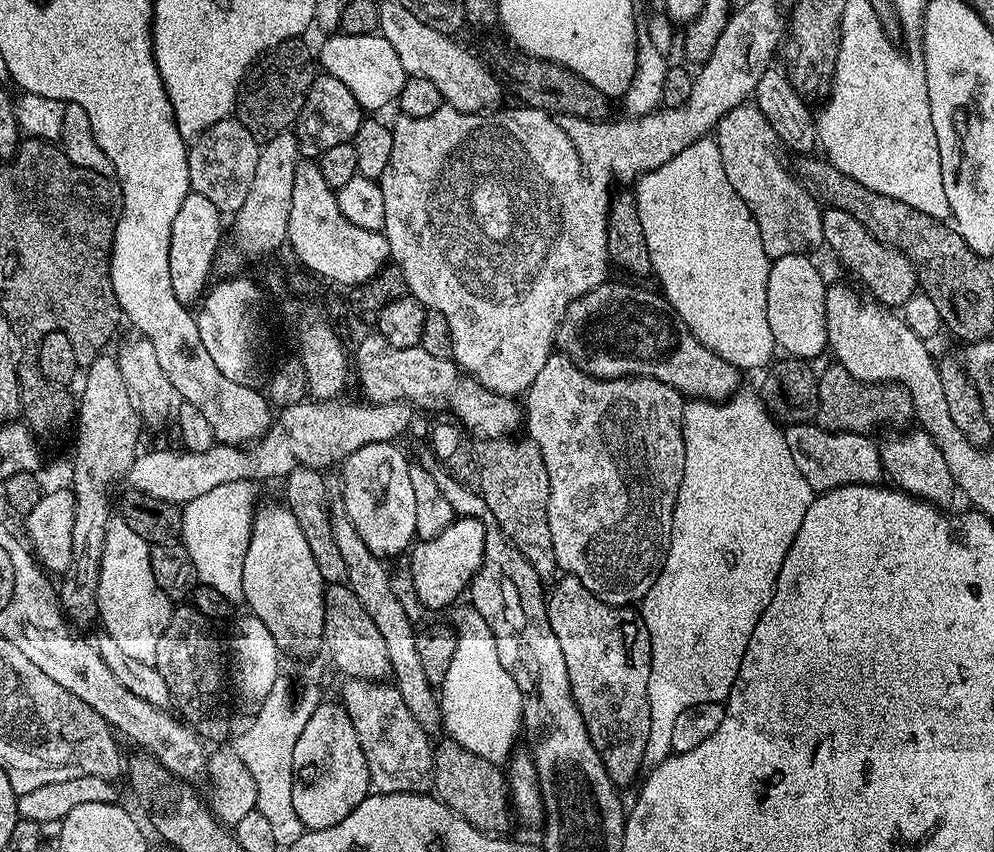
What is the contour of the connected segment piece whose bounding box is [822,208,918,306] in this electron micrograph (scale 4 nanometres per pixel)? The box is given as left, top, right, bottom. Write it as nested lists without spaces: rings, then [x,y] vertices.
[[[824,208],[822,212],[822,234],[824,235],[824,244],[827,247],[832,247],[833,254],[877,296],[875,299],[881,305],[892,306],[888,304],[897,304],[897,306],[903,306],[911,296],[918,292],[916,271],[903,252],[899,248],[892,248],[889,244],[878,242],[878,238],[874,238],[874,234],[870,234],[866,230],[866,226],[862,226],[862,222],[858,222],[858,218],[850,218],[850,214],[846,214],[846,210]]]

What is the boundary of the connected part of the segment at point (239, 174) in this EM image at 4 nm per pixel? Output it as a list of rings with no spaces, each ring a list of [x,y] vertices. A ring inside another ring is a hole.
[[[228,117],[195,137],[188,149],[188,185],[205,196],[222,214],[235,214],[246,200],[254,180],[261,145],[240,120]]]

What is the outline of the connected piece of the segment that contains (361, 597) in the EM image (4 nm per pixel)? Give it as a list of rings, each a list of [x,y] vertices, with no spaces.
[[[339,479],[328,480],[328,512],[332,516],[332,529],[334,530],[334,542],[338,545],[338,551],[342,553],[342,558],[346,558],[347,585],[351,588],[358,602],[370,614],[374,621],[374,626],[382,633],[382,638],[386,642],[386,650],[390,654],[390,664],[392,666],[391,679],[402,694],[402,702],[410,709],[410,714],[422,726],[422,730],[429,734],[441,731],[442,721],[440,718],[440,697],[437,689],[426,678],[426,670],[422,670],[422,661],[418,659],[418,646],[416,645],[417,629],[412,628],[412,620],[408,617],[408,612],[404,609],[402,601],[396,597],[396,592],[392,589],[392,580],[388,577],[388,572],[384,569],[385,561],[373,554],[366,542],[354,530],[354,522],[346,514],[344,505],[344,494],[342,484]]]

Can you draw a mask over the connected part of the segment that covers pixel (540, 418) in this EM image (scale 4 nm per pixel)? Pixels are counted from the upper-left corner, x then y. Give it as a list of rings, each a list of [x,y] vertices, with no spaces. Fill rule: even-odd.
[[[553,354],[538,370],[526,399],[526,436],[542,450],[550,478],[548,517],[557,569],[578,578],[586,590],[610,604],[628,606],[643,601],[670,546],[674,506],[684,473],[685,397],[650,376],[589,376],[568,355]]]

